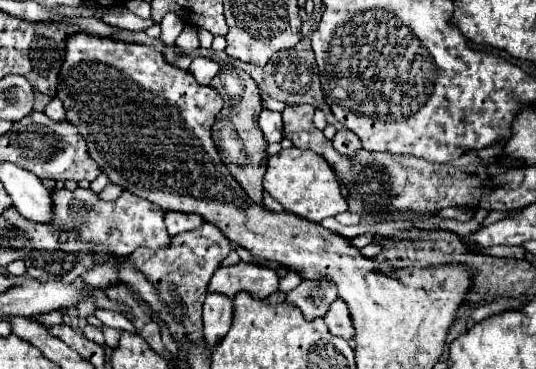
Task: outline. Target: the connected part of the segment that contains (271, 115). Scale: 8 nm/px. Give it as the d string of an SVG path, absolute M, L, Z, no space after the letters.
M262 110L260 112L260 130L266 138L266 142L280 142L282 136L282 116L280 112L270 112L270 110Z

